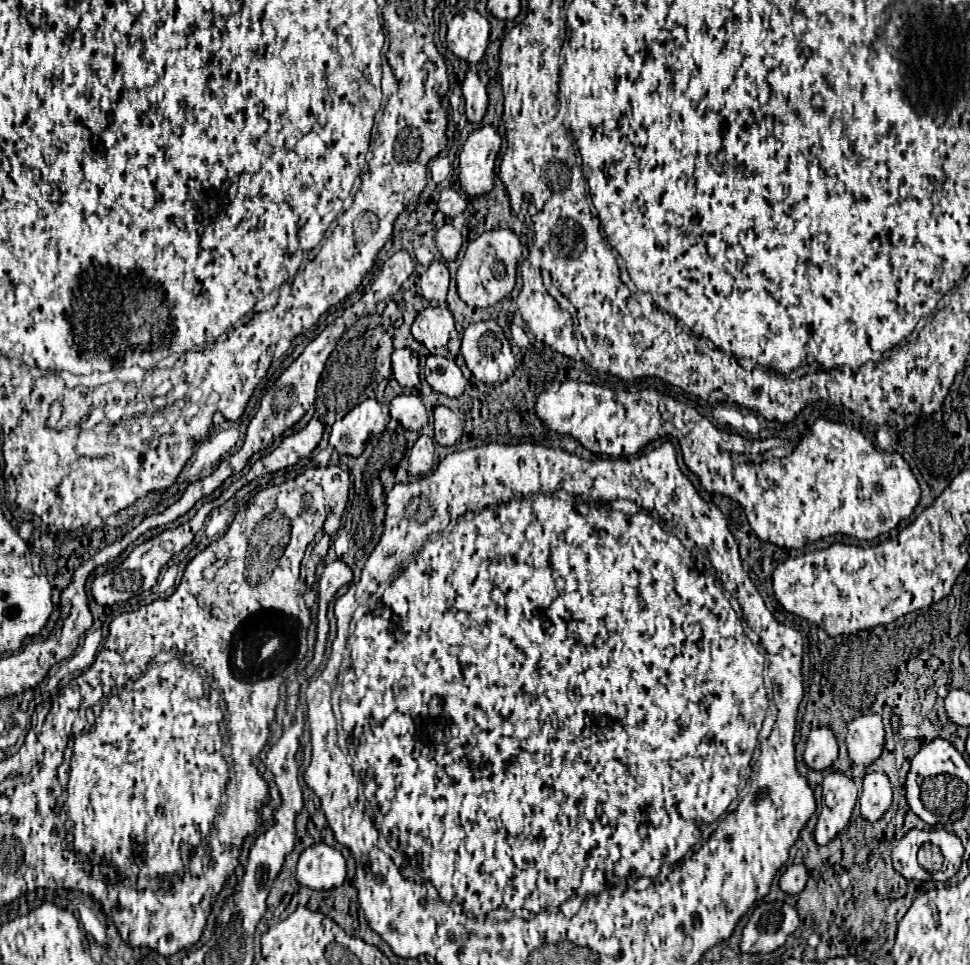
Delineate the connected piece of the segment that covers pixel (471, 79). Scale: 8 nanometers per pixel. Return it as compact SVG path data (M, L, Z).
M476 70L466 72L466 80L462 84L464 90L464 104L466 104L466 118L474 124L482 122L486 108L488 108L488 92L482 80L478 78Z

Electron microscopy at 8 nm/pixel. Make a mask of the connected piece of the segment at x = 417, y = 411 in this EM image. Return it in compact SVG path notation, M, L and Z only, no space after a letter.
M396 396L390 402L390 416L398 420L406 430L420 430L428 422L428 414L418 396Z

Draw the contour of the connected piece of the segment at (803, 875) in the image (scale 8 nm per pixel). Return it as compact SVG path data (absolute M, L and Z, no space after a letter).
M792 864L780 876L780 888L788 894L800 894L806 886L806 880L808 880L806 866L804 864Z

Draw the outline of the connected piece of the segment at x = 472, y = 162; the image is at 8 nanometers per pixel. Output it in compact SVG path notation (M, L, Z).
M494 126L476 128L460 152L460 188L468 196L482 196L492 190L494 164L502 138Z

